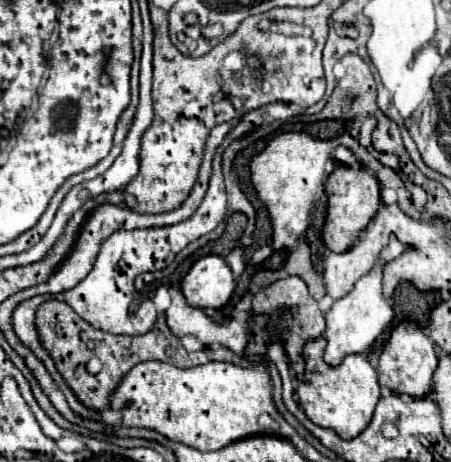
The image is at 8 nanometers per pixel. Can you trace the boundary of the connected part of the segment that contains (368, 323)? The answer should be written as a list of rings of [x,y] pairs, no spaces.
[[[394,234],[390,236],[390,244],[382,250],[376,266],[372,268],[372,272],[368,272],[364,278],[360,278],[354,286],[354,290],[350,294],[346,294],[344,298],[336,300],[332,310],[326,312],[326,340],[328,340],[328,346],[324,350],[324,362],[330,364],[330,366],[338,366],[344,356],[348,354],[360,354],[360,352],[366,352],[374,340],[384,332],[384,328],[392,322],[394,318],[394,310],[392,306],[386,302],[386,298],[382,296],[382,268],[398,258],[402,252],[410,250],[408,244],[402,244]]]

